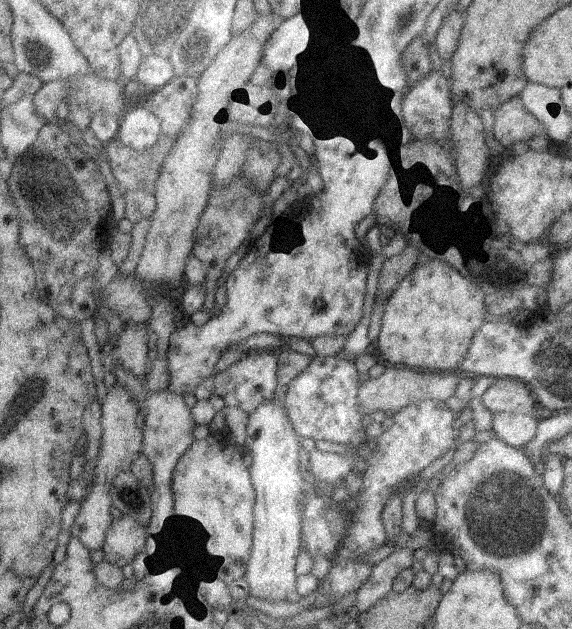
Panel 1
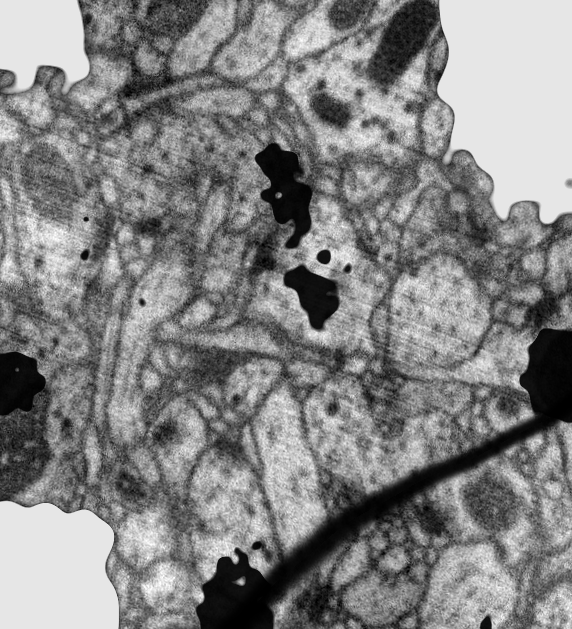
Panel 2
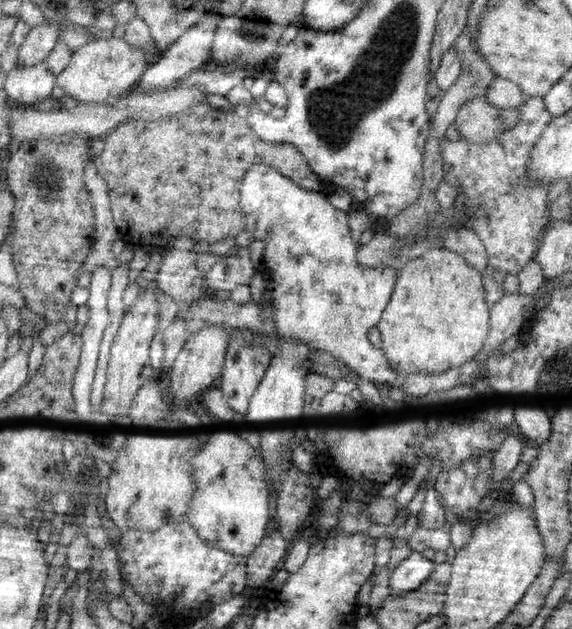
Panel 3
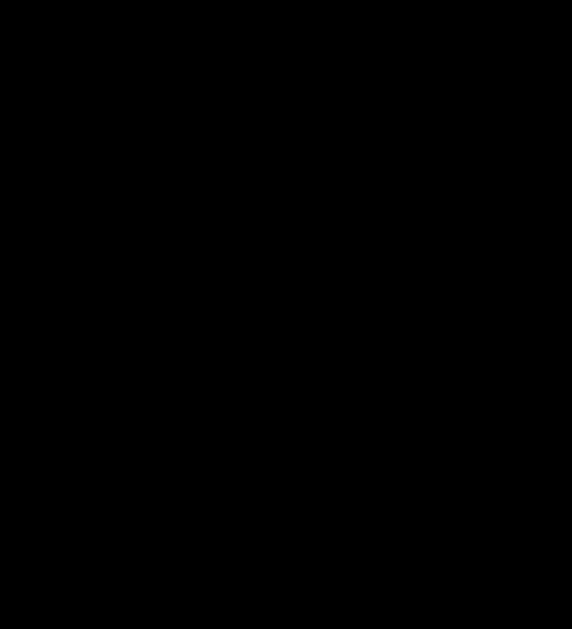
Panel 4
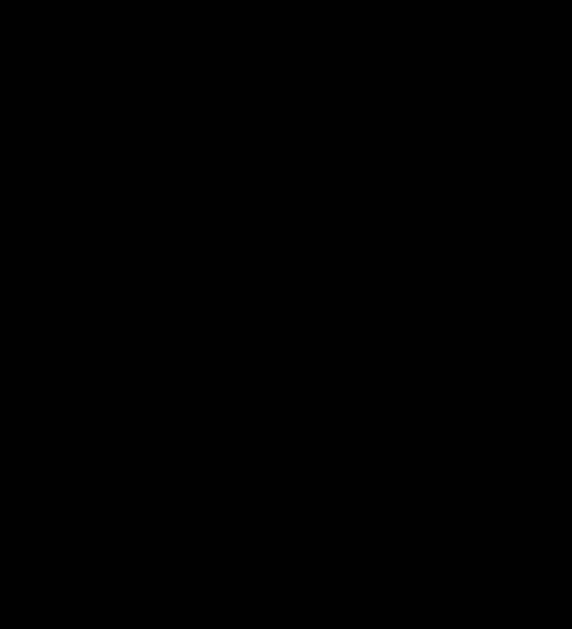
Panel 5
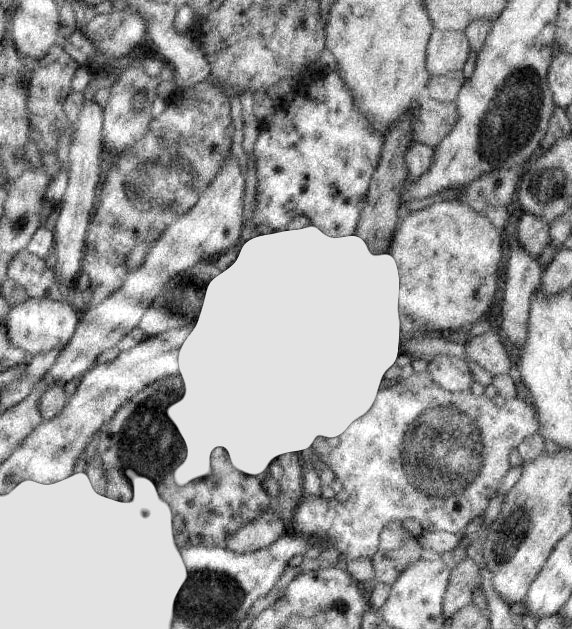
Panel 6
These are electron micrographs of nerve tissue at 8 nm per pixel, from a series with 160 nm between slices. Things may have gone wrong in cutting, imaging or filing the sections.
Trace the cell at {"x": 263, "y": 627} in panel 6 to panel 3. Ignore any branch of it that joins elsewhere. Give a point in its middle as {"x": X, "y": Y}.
{"x": 319, "y": 608}

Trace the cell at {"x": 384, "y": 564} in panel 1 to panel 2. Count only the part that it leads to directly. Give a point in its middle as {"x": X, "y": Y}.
{"x": 357, "y": 559}

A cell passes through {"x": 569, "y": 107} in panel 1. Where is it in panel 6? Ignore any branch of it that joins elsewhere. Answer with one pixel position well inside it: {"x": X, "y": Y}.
{"x": 569, "y": 75}

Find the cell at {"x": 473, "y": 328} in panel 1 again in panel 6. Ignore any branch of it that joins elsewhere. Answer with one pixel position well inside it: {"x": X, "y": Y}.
{"x": 443, "y": 268}

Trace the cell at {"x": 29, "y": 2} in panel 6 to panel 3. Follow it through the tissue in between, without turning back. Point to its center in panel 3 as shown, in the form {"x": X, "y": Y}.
{"x": 25, "y": 85}

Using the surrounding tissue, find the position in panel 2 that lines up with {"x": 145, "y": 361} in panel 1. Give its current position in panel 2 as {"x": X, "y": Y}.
{"x": 151, "y": 369}

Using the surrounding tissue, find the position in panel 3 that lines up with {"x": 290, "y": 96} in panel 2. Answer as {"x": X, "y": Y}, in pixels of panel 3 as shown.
{"x": 284, "y": 96}

